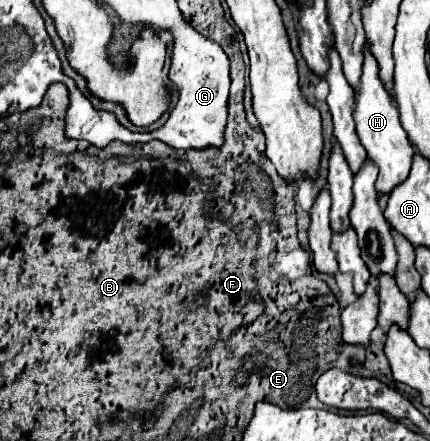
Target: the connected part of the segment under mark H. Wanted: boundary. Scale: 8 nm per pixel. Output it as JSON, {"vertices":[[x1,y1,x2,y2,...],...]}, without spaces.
{"vertices":[[365,44,365,64,363,64,363,76,361,76,361,86,359,92,355,94,355,122,357,122,357,134,361,138,361,144,367,150,367,156,375,162,379,168,379,178,377,178,377,190,381,194,393,192,405,178,409,176,411,170,411,160,413,160,413,144,407,138,407,132,403,130,399,122,399,112,397,106,393,104,393,98,389,92,385,92,379,76,377,76,377,62,369,54,369,44]]}

